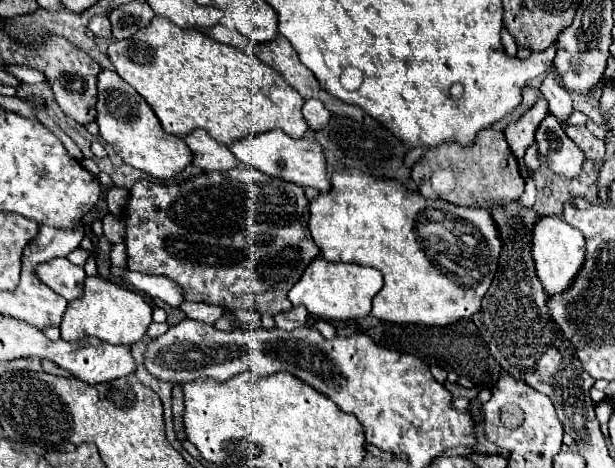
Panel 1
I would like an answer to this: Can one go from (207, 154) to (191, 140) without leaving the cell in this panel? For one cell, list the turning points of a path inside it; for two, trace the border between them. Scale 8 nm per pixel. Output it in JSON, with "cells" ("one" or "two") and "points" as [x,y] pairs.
{"cells":"one","points":[[201,147]]}

